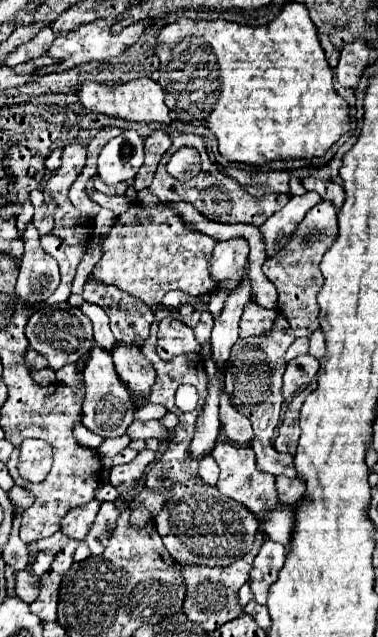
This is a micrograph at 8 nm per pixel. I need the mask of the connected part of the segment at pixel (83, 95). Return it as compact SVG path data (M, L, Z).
M137 78L123 86L103 86L97 82L83 82L79 88L79 100L81 104L95 114L105 114L111 118L121 118L129 122L145 122L145 124L171 124L169 108L165 106L165 96L161 92L161 86L153 82L151 78Z

